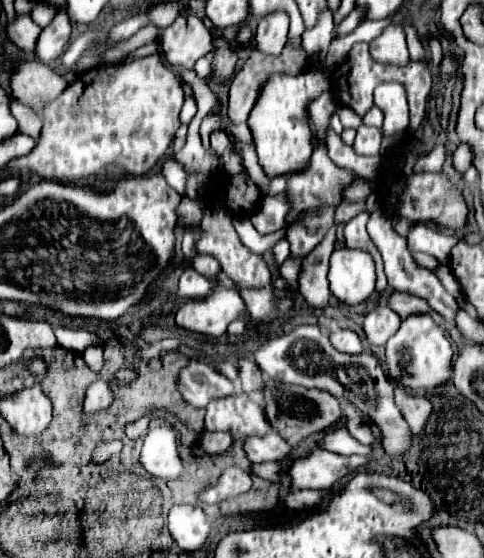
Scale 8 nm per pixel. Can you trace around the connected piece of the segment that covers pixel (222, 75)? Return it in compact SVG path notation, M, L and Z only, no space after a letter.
M223 38L215 40L215 56L213 56L211 66L213 66L213 72L215 72L217 82L227 84L227 82L231 80L235 62L237 62L237 56L235 56L233 50L229 48L229 44L227 44Z

